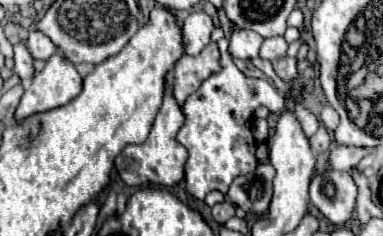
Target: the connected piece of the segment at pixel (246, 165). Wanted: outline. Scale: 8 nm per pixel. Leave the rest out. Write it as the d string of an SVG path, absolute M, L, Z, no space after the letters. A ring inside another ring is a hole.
M220 40L218 48L222 70L204 80L196 94L188 96L186 104L182 106L184 124L176 136L176 140L188 150L186 190L198 200L204 200L204 196L212 190L226 194L236 176L248 174L258 166L254 158L256 140L252 136L254 108L265 106L275 114L286 110L286 100L272 84L266 80L248 78L234 66L228 52L228 40Z

